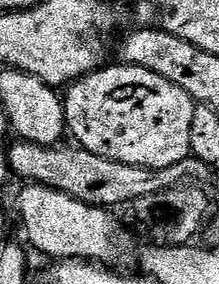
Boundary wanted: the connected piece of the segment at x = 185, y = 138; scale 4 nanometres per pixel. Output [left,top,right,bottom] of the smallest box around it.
[63,65,197,168]

